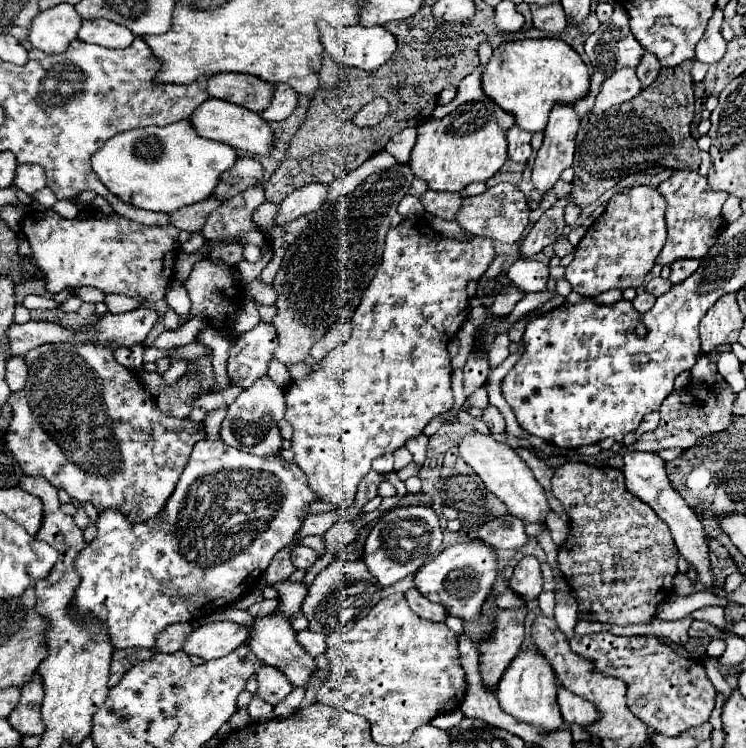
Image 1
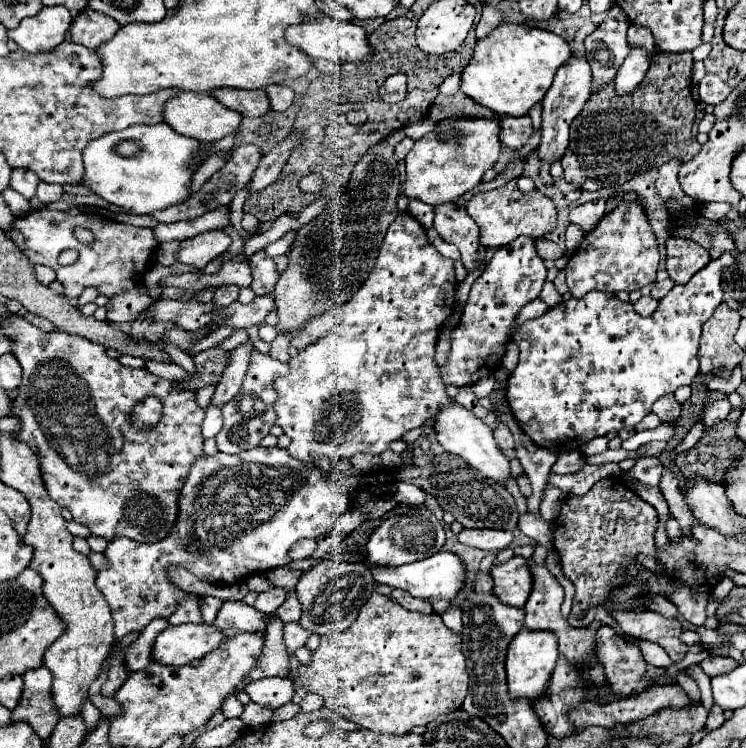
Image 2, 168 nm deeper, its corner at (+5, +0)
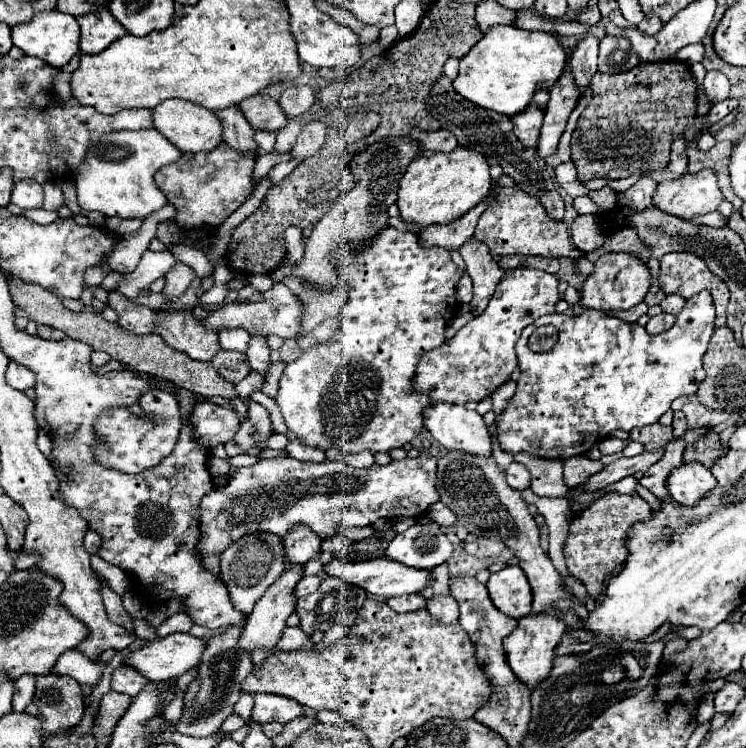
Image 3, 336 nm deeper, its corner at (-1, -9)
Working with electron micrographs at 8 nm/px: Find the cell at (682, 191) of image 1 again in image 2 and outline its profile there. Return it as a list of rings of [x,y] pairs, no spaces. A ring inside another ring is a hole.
[[[668,160],[666,164],[662,164],[660,168],[660,174],[658,174],[658,180],[656,180],[656,188],[658,188],[658,194],[660,198],[666,202],[670,198],[676,198],[684,204],[684,208],[692,208],[696,202],[690,200],[682,188],[680,188],[680,182],[678,182],[678,170],[680,170],[682,162],[680,160]]]

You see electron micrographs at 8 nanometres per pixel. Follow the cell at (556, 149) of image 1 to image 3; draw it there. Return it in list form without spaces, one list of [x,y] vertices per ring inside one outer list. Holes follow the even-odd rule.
[[[592,35],[584,37],[570,55],[570,71],[580,89],[580,95],[584,95],[586,89],[592,85],[592,77],[596,73],[596,59],[598,59],[598,39]]]

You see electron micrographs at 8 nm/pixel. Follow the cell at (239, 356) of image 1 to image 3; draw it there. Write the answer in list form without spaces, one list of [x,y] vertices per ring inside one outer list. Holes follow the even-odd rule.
[[[198,399],[196,409],[190,415],[190,421],[196,439],[206,449],[214,447],[216,443],[230,441],[240,427],[240,417],[236,409],[214,405],[206,399]]]

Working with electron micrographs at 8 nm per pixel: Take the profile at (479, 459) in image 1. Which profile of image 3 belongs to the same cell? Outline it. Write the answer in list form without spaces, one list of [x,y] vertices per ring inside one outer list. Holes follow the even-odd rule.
[[[434,401],[426,409],[426,429],[448,451],[464,451],[482,459],[492,457],[492,439],[482,415],[464,405]]]

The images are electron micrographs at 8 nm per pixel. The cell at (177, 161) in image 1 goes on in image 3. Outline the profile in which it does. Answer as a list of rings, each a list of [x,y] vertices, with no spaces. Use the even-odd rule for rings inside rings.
[[[156,129],[118,131],[104,135],[100,143],[90,149],[86,165],[82,165],[82,169],[76,173],[78,205],[82,211],[100,211],[106,217],[144,219],[168,203],[166,193],[154,181],[154,173],[180,157],[182,151]]]

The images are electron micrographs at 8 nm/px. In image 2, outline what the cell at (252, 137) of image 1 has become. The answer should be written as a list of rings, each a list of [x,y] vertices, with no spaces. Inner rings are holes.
[[[178,92],[176,96],[172,96],[170,100],[166,100],[164,108],[162,108],[162,116],[164,122],[176,130],[182,136],[200,140],[200,142],[214,142],[220,140],[232,132],[238,130],[242,116],[226,106],[222,106],[214,96],[206,94],[206,92]]]

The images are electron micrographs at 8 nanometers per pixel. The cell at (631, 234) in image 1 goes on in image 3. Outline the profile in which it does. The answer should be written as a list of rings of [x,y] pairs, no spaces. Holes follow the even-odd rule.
[[[604,253],[594,263],[594,273],[586,277],[582,285],[580,305],[586,309],[632,309],[638,305],[652,285],[650,269],[644,261],[640,261],[634,253]]]

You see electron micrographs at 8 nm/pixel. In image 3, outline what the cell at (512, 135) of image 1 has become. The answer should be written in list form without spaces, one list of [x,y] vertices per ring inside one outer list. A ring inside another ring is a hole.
[[[536,103],[526,109],[526,113],[518,113],[518,117],[512,117],[514,121],[514,135],[524,147],[534,147],[538,141],[538,129],[542,127],[542,109],[536,107]]]

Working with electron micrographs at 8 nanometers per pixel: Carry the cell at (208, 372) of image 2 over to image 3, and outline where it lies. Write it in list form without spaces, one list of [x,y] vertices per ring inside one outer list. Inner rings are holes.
[[[220,349],[216,353],[216,357],[212,359],[212,365],[222,379],[226,379],[228,383],[234,383],[234,385],[250,373],[250,365],[246,361],[246,355],[238,353],[238,351]]]

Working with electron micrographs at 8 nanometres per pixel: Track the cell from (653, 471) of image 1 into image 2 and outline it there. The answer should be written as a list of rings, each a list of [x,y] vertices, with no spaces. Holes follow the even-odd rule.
[[[656,456],[640,458],[630,472],[624,472],[624,478],[642,482],[646,486],[658,486],[660,484],[660,476],[662,476],[662,462]]]

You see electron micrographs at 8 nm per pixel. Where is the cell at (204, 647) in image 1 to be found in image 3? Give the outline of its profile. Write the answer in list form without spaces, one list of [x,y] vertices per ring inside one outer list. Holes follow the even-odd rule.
[[[172,633],[144,649],[130,653],[124,663],[132,663],[134,669],[144,673],[144,677],[158,683],[166,679],[178,679],[186,671],[198,667],[204,651],[204,639],[198,639],[190,633]]]

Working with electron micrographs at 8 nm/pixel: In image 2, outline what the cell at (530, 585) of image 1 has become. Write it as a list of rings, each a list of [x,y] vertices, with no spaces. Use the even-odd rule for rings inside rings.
[[[512,556],[506,562],[494,562],[490,568],[494,580],[494,596],[508,606],[524,606],[532,590],[532,574],[522,556]]]

